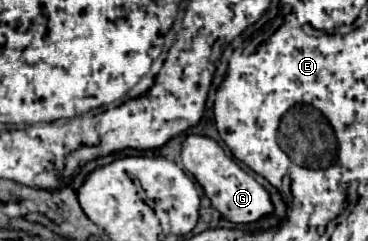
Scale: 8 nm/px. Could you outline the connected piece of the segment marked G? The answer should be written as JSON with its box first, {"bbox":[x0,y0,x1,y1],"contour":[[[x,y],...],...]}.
{"bbox":[182,135,274,223],"contour":[[[188,135],[182,145],[182,165],[188,173],[196,177],[206,197],[212,201],[212,205],[220,211],[220,215],[226,221],[254,223],[274,211],[270,193],[252,175],[242,171],[238,162],[236,163],[234,159],[226,155],[224,149],[214,139],[200,137],[200,135]]]}

